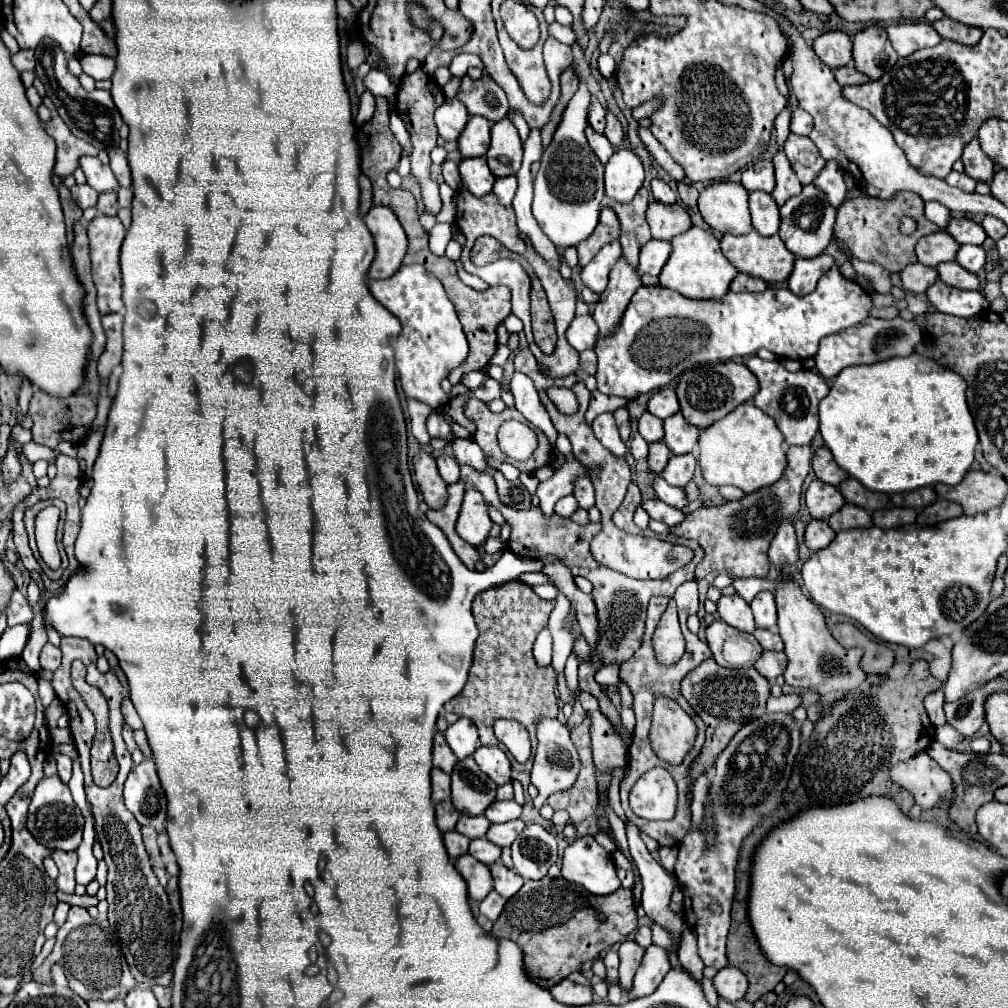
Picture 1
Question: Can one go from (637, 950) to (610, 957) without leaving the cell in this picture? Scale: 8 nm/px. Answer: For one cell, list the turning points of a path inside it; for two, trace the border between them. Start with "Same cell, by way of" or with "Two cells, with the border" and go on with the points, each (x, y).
Two cells, with the border (617, 947), (620, 961), (617, 980)

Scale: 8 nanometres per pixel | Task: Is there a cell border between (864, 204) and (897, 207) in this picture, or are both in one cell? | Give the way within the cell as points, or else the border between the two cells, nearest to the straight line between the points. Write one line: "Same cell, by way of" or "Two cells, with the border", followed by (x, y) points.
Same cell, by way of (880, 205)

